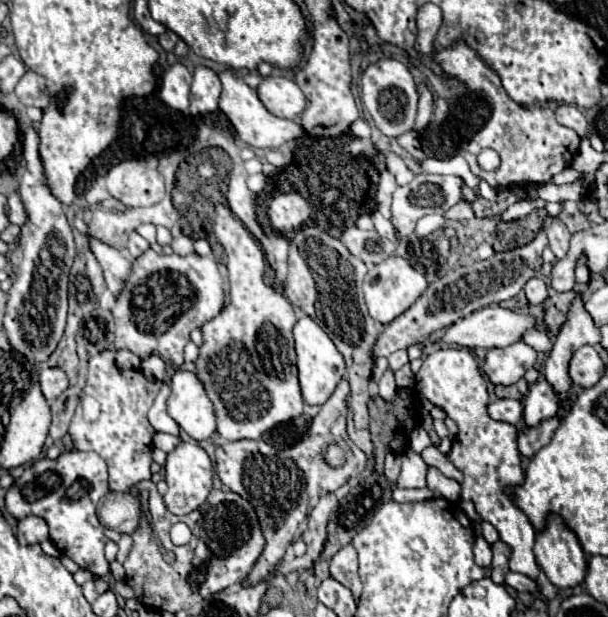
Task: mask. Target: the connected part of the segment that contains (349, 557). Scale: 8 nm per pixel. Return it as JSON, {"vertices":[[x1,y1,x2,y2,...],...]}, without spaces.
{"vertices":[[352,544,340,548,334,554,334,558,330,562,330,574,340,584,344,584,346,588,350,588,356,600,360,598,362,582,360,582,360,576,358,576,358,556,356,556,356,550,354,550]]}

